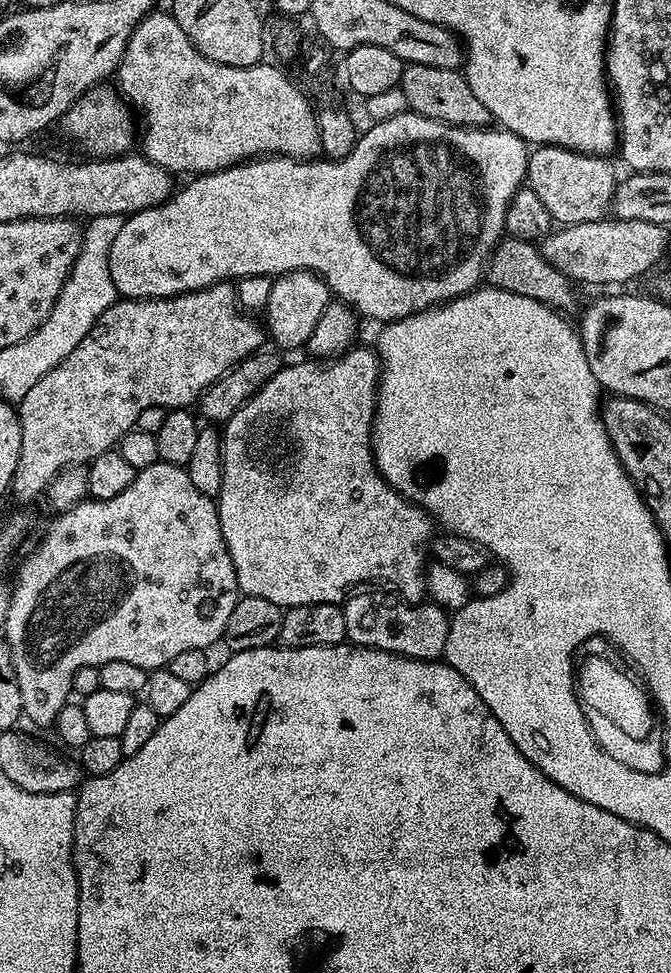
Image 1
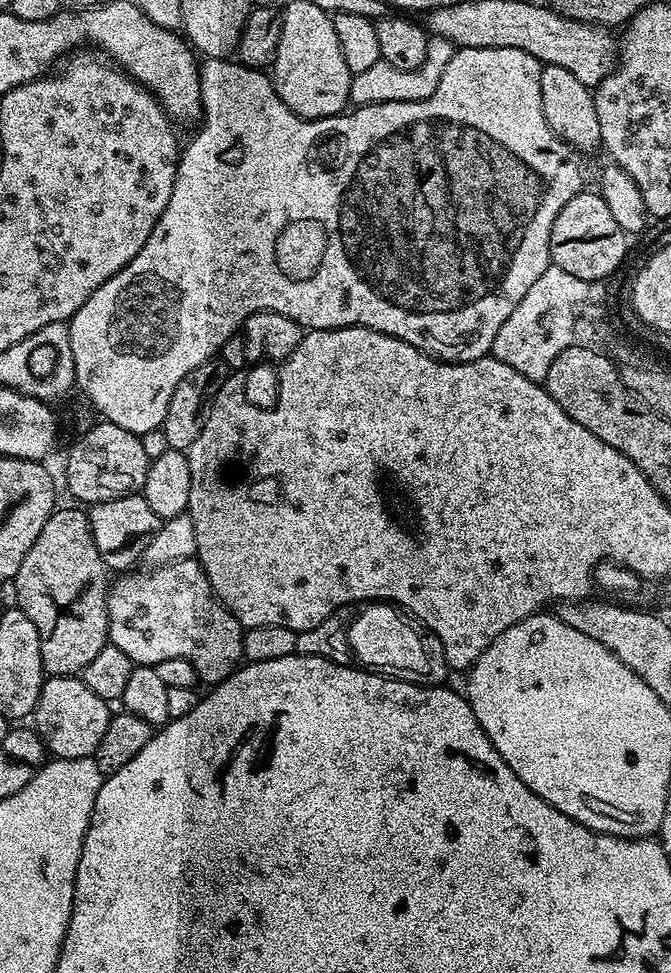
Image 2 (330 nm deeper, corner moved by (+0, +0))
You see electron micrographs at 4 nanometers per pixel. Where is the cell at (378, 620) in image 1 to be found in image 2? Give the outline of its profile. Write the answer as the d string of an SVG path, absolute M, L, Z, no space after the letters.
M372 602L361 607L353 615L348 628L348 641L353 657L365 669L375 670L389 678L409 680L413 684L425 686L440 686L450 675L442 642L438 642L433 632L409 618L394 604Z

